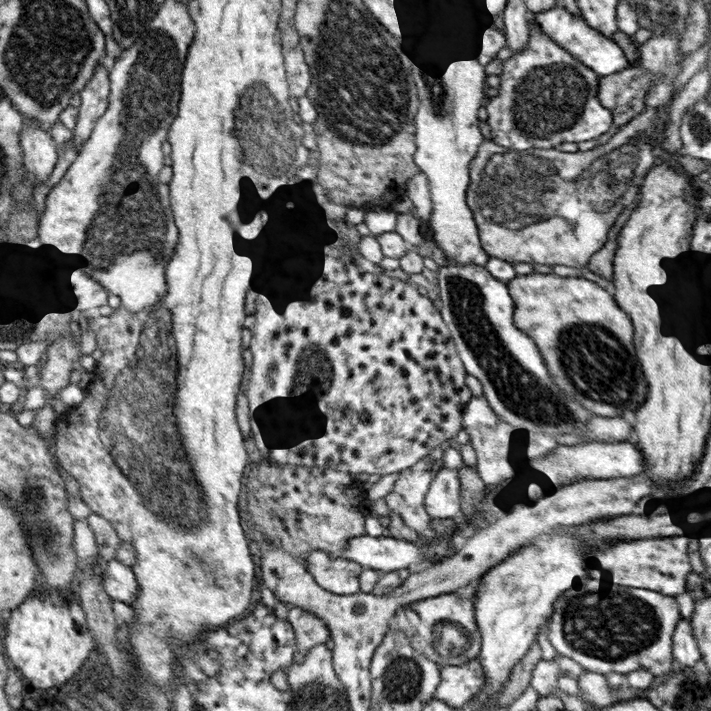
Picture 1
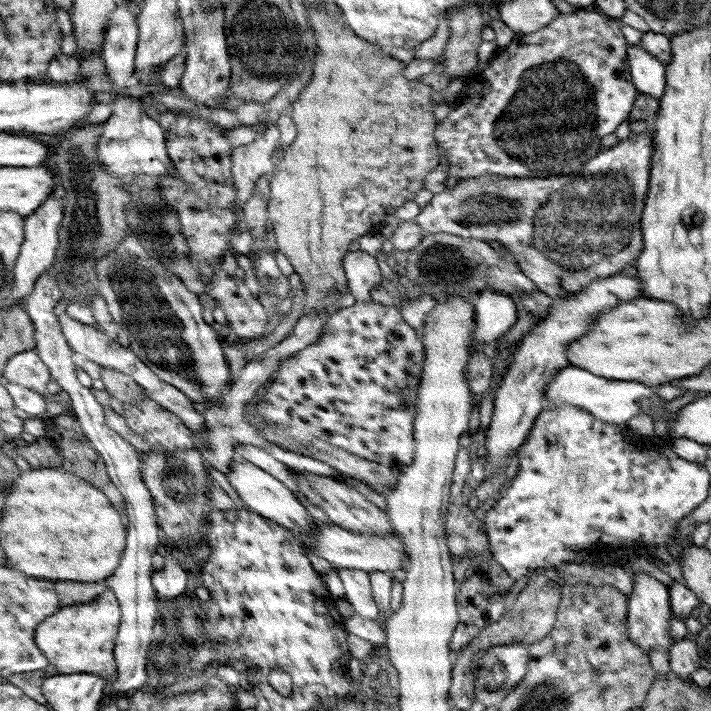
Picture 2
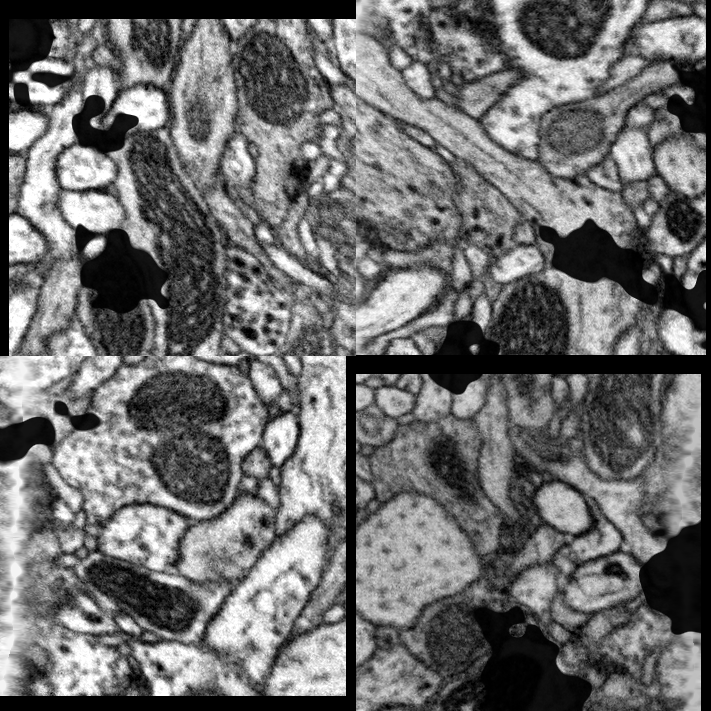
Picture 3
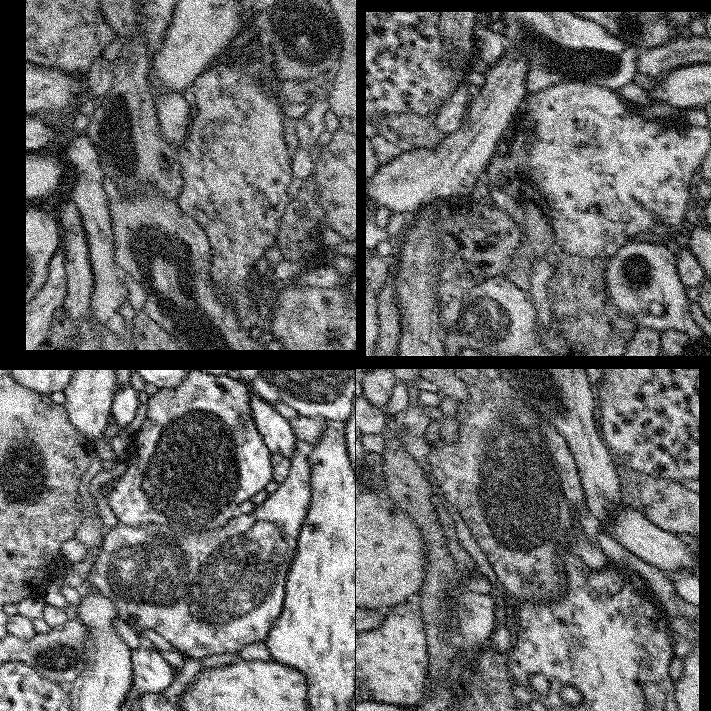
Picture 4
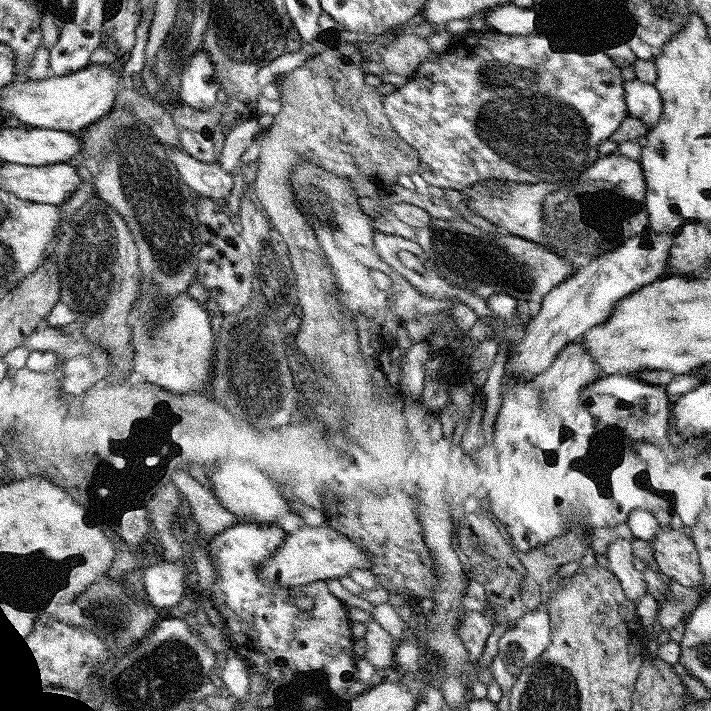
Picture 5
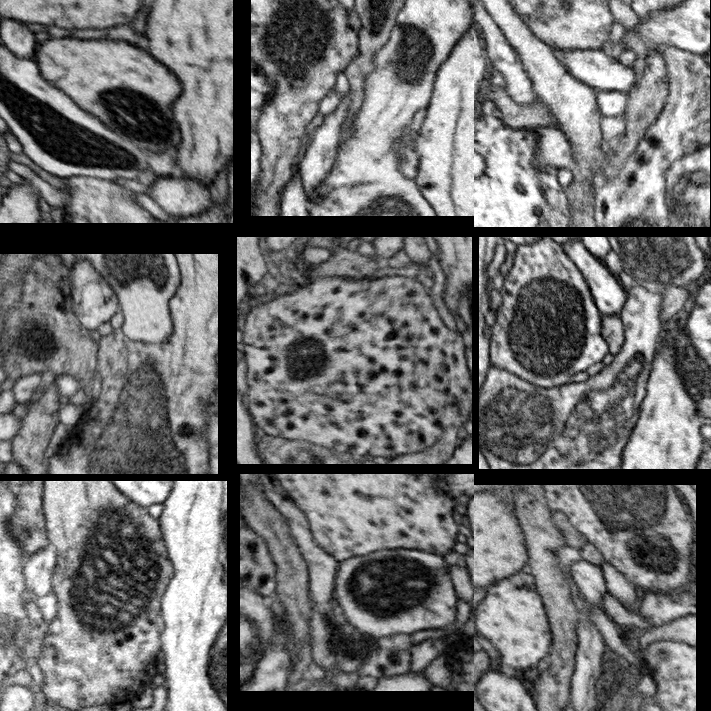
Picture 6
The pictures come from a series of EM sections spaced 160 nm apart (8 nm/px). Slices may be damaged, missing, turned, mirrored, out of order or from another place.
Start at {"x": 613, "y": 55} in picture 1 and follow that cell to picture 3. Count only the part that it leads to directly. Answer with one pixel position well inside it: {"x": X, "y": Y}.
{"x": 282, "y": 436}

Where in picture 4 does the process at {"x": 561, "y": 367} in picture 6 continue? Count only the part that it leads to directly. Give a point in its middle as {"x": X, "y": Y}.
{"x": 198, "y": 456}

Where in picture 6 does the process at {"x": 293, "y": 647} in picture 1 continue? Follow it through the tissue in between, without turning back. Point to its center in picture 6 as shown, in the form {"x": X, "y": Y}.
{"x": 519, "y": 213}

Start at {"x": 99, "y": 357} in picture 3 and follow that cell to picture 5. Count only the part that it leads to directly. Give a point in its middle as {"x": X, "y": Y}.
{"x": 454, "y": 4}

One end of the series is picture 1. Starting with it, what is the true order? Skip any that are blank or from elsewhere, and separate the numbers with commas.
1, 6, 4, 2, 5, 3

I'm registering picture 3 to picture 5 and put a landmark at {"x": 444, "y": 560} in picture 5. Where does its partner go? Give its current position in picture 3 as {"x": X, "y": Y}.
{"x": 412, "y": 184}

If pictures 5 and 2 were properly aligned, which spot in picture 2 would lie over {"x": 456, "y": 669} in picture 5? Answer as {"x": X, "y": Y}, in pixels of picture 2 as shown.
{"x": 429, "y": 679}

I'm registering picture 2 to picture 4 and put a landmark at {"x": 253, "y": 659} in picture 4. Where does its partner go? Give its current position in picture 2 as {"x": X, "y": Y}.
{"x": 607, "y": 298}

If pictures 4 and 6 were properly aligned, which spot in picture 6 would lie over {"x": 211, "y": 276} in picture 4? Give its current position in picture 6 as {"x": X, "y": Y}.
{"x": 181, "y": 308}

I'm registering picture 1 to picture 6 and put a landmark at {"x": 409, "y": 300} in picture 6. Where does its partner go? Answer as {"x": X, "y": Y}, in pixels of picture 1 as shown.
{"x": 404, "y": 305}

